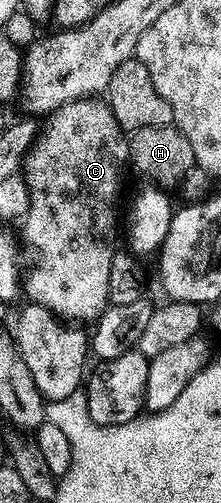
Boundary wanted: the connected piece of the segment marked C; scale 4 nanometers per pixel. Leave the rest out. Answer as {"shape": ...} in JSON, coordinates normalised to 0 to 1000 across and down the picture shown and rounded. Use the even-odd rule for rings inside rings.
{"shape":[[[430,191],[367,193],[357,201],[299,205],[281,215],[249,217],[240,225],[213,227],[195,243],[199,258],[176,260],[172,270],[149,278],[122,310],[100,326],[100,350],[127,368],[131,380],[131,414],[100,433],[109,445],[109,479],[145,493],[145,503],[163,509],[163,521],[145,527],[145,537],[100,559],[100,575],[127,581],[122,596],[131,600],[208,610],[258,632],[308,638],[398,638],[430,640],[434,632],[471,624],[489,612],[489,565],[498,563],[498,523],[516,509],[507,485],[525,479],[525,398],[543,392],[543,350],[561,344],[566,332],[584,326],[584,274],[561,258],[543,256],[538,245],[516,233],[516,221],[484,199],[439,197]]]}

